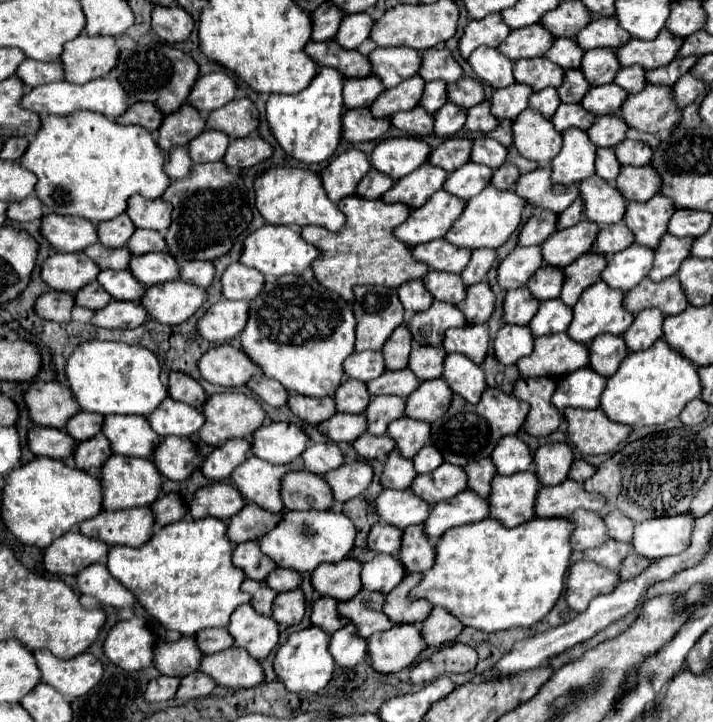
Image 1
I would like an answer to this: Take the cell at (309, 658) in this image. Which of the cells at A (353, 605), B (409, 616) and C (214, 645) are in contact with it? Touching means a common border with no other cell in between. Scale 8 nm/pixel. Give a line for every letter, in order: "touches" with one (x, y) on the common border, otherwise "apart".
A: apart
B: apart
C: apart

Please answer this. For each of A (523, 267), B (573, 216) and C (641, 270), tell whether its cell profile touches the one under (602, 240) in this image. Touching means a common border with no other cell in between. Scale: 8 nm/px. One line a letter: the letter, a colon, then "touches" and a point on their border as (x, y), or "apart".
A: apart
B: apart
C: touches (620, 250)

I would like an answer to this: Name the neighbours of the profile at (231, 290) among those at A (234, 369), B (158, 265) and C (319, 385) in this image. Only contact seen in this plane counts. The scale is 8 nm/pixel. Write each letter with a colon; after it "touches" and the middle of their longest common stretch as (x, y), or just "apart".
A: apart
B: apart
C: touches (259, 291)

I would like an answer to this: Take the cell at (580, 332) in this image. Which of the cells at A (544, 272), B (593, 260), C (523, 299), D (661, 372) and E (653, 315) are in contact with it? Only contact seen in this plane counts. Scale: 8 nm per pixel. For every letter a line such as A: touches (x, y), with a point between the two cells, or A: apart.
A: apart
B: touches (583, 291)
C: apart
D: apart
E: touches (628, 326)

